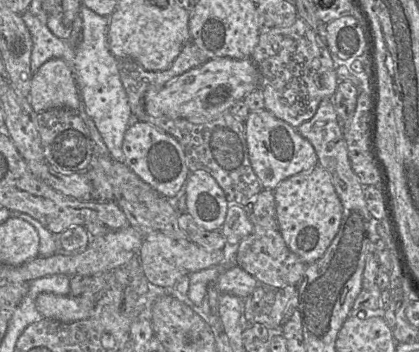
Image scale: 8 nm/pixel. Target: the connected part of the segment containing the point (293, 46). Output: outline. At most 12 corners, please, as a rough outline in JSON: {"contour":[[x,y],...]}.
{"contour":[[302,18],[261,30],[251,55],[264,109],[294,128],[339,80]]}

